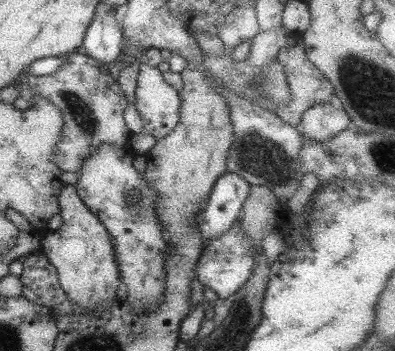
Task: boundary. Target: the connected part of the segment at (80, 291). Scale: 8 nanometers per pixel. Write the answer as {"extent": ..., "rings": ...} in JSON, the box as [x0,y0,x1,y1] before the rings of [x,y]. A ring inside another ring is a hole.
{"extent":[41,183,121,313],"rings":[[[63,183],[59,191],[59,215],[62,222],[55,231],[43,233],[41,251],[57,272],[57,281],[75,307],[92,313],[106,310],[121,289],[113,244],[108,232],[78,198],[74,185]]]}

